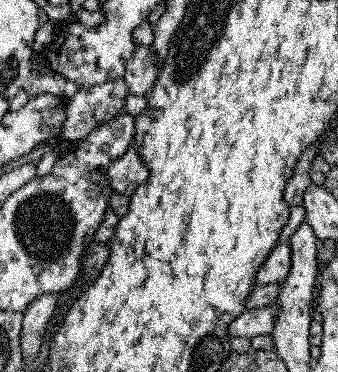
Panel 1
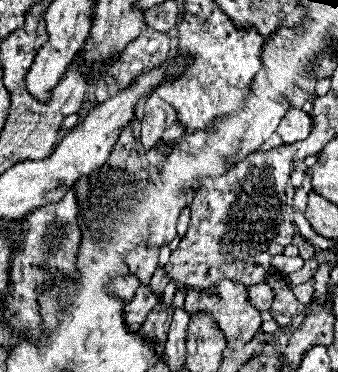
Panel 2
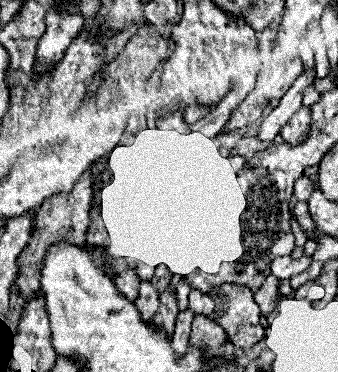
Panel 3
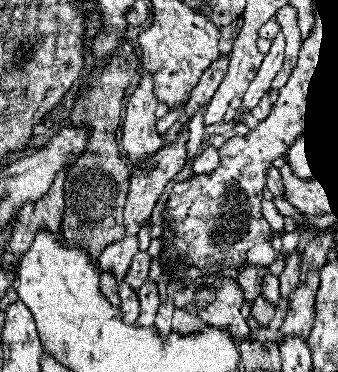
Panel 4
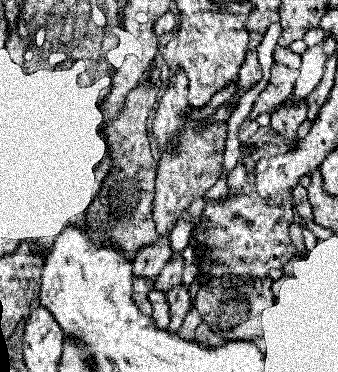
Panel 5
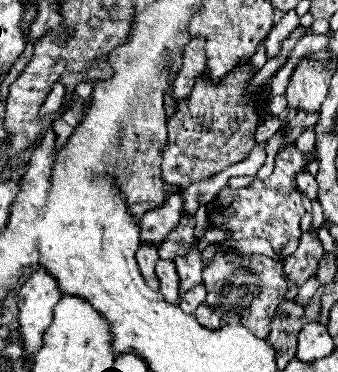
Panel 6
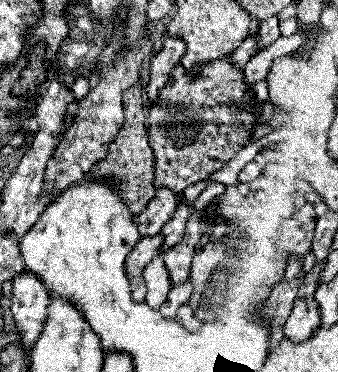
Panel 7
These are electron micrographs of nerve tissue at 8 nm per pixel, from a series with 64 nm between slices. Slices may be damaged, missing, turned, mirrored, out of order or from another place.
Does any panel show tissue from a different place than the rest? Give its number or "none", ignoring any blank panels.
1

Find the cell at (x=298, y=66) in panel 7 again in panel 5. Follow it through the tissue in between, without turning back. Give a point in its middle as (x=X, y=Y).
(x=286, y=122)

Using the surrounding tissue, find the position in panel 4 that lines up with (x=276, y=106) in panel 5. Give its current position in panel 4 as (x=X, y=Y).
(x=243, y=90)

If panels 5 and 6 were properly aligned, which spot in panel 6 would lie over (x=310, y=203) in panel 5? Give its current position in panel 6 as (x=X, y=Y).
(x=319, y=196)

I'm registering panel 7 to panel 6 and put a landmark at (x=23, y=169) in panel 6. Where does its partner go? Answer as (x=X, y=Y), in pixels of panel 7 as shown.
(x=13, y=174)

